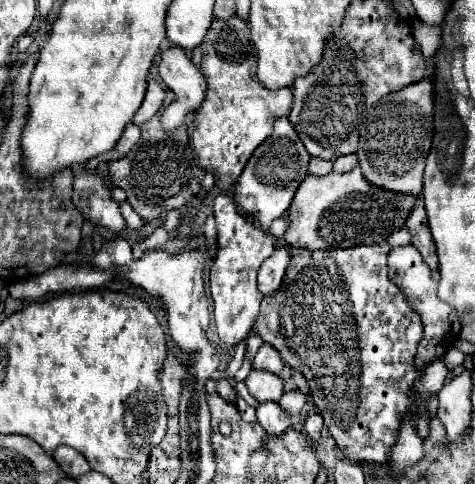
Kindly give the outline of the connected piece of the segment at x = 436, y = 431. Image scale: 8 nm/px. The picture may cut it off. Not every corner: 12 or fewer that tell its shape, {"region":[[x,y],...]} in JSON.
{"region":[[437,418],[429,424],[429,438],[437,446],[445,438],[445,428]]}

